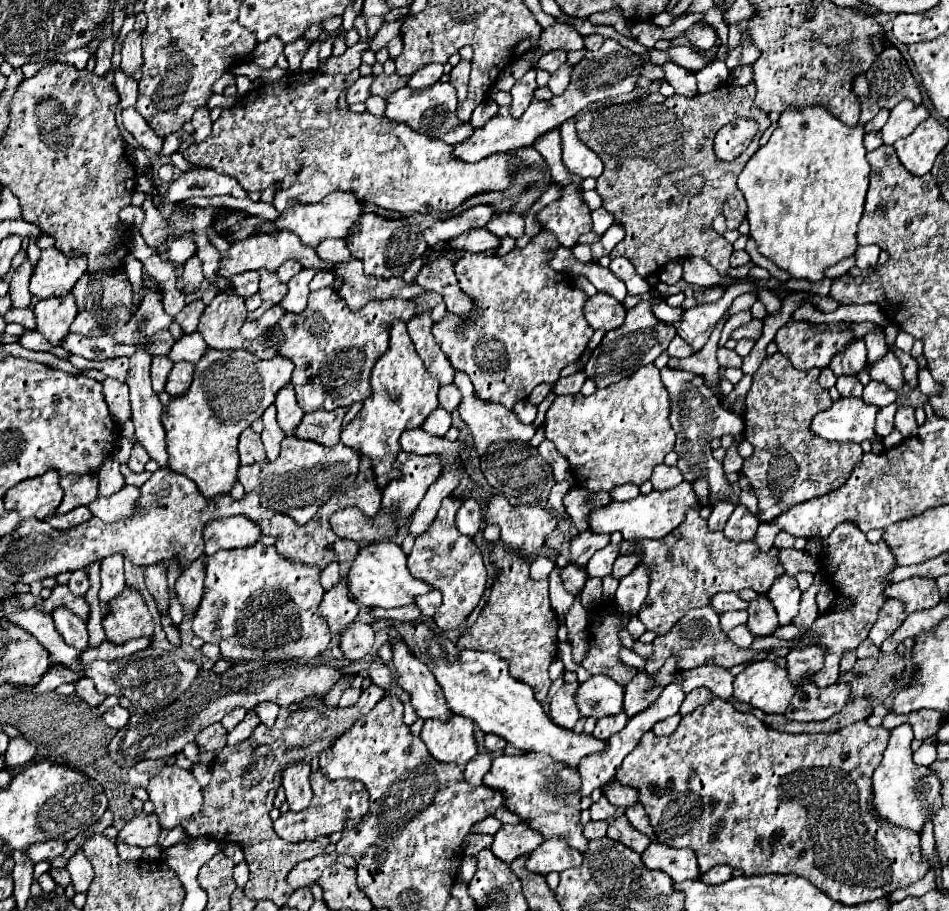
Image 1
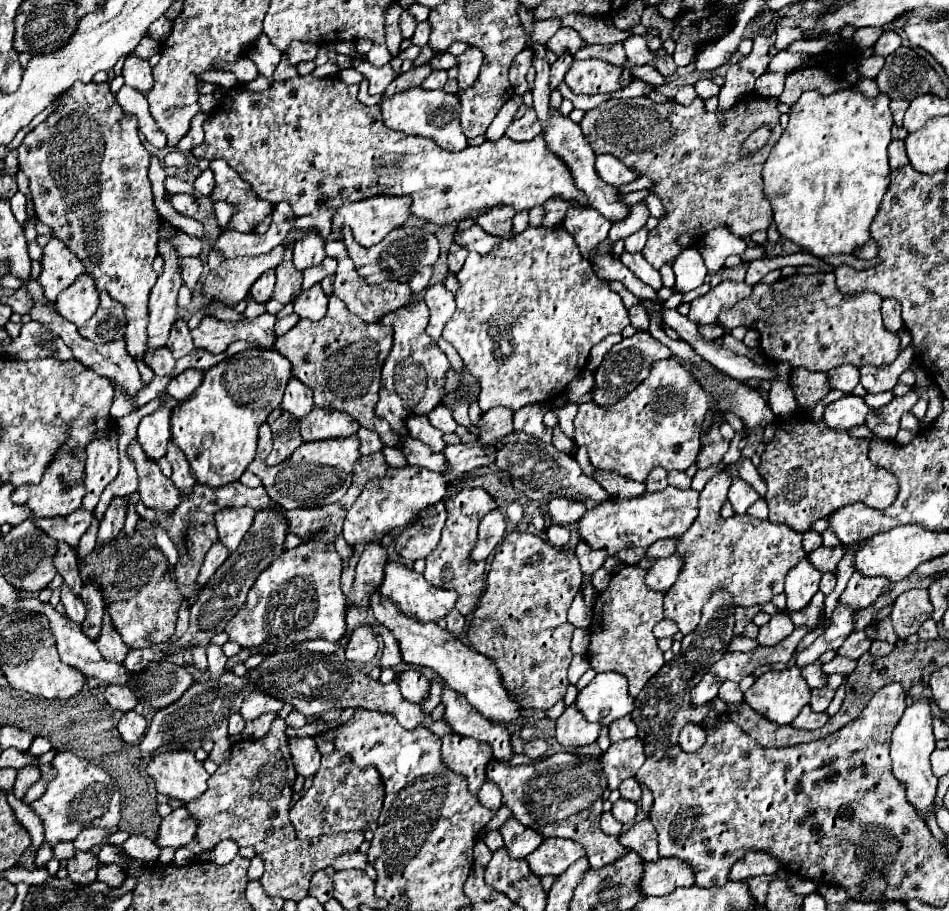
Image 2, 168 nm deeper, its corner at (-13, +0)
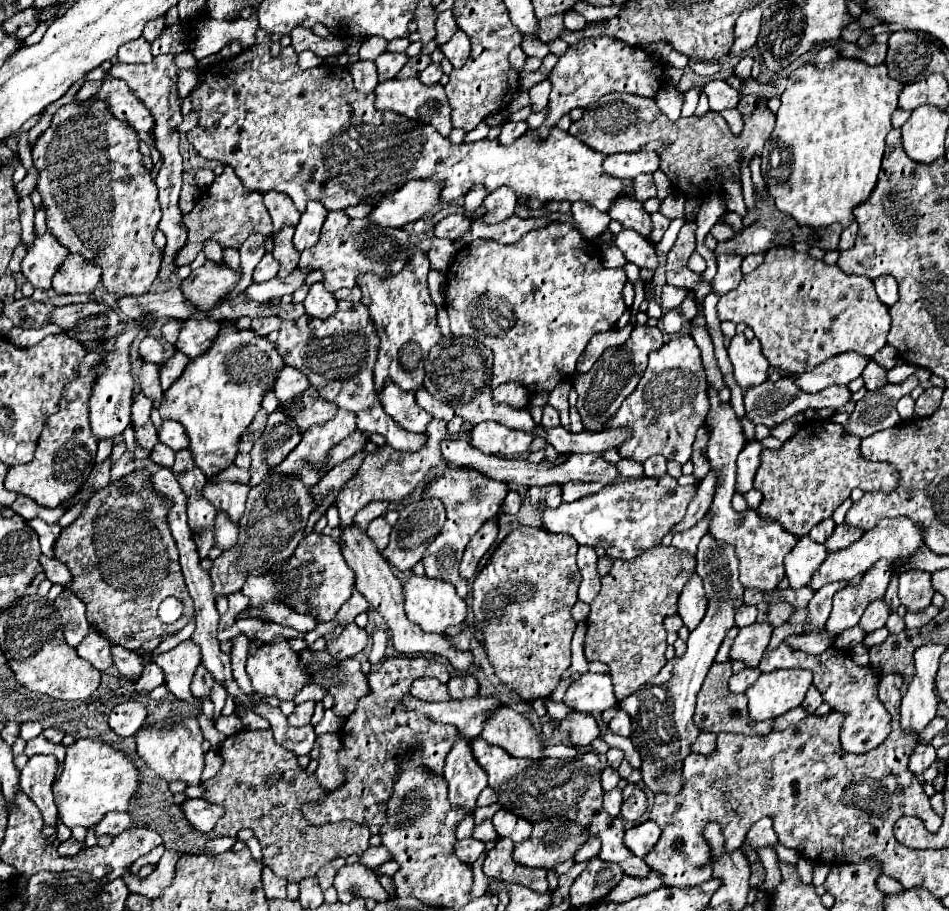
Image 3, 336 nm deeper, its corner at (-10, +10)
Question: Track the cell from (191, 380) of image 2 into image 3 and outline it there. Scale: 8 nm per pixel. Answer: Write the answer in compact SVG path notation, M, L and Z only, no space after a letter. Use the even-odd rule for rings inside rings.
M175 352L175 354L171 354L167 360L165 360L165 364L161 366L161 388L163 390L167 390L181 374L183 374L183 370L185 370L185 366L187 366L187 358L185 358L185 354L181 354L181 352Z

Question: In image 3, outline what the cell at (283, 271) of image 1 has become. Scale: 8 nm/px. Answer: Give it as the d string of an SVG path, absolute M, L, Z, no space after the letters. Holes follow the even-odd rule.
M307 202L307 210L301 214L301 222L297 224L295 236L293 236L295 248L299 252L317 244L325 216L327 216L327 210L325 206L321 206L321 202Z

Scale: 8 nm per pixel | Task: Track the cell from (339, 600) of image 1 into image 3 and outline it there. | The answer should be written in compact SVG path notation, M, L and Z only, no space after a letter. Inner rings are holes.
M379 516L377 520L373 520L373 522L369 524L367 532L369 532L369 538L377 544L379 552L385 550L387 542L389 542L389 534L391 534L391 524L389 524L383 516Z

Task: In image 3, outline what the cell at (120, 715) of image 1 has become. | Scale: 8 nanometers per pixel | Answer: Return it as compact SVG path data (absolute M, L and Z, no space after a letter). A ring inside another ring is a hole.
M123 702L113 708L109 716L109 726L117 736L127 738L139 730L145 718L147 718L147 710L141 702Z

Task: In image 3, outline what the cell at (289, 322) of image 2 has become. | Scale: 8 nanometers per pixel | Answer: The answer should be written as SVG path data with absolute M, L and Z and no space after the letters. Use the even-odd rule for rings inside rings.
M277 316L253 318L253 322L251 322L251 328L253 328L257 334L261 334L261 336L267 336L267 334L279 330L279 326L281 326L281 318L277 318Z

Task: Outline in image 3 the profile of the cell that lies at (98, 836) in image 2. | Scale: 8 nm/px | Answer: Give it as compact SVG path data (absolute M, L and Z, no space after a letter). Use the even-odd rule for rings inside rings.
M117 812L117 814L107 814L95 828L97 828L97 836L109 834L109 836L117 836L123 830L129 830L133 826L131 816L125 812Z

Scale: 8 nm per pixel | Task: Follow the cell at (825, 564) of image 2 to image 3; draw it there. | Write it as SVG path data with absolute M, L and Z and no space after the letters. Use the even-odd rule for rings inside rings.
M841 524L841 526L835 528L833 536L829 536L829 540L825 542L827 552L837 552L837 550L841 550L841 548L847 548L847 546L851 546L855 540L859 540L863 534L865 534L865 530L859 530L859 528L851 526L851 524Z

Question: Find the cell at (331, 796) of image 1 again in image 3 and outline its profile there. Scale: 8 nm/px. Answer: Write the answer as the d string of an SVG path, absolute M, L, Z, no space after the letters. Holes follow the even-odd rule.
M425 656L387 658L379 672L369 674L369 694L357 702L355 712L347 718L341 730L343 748L339 752L339 760L341 766L345 766L347 780L339 790L329 792L325 802L303 806L303 814L311 824L321 826L325 822L353 820L363 826L383 826L387 822L387 802L393 796L393 784L399 776L397 758L405 756L409 750L415 750L423 758L423 766L427 770L443 776L445 756L453 748L459 730L449 724L435 724L425 714L411 712L403 706L403 696L409 694L413 680L425 676L433 676L443 684L451 678L445 664ZM369 720L373 722L373 732L369 732Z

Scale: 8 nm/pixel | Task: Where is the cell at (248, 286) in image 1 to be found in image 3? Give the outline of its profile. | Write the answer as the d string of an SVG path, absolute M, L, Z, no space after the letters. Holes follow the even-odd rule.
M267 252L253 272L253 282L267 282L267 280L275 278L277 272L279 272L279 262L273 258L273 254Z

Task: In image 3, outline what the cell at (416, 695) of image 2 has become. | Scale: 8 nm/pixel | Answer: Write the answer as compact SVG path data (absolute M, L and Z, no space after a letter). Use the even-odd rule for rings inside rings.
M419 678L417 682L413 682L411 696L421 698L425 702L447 702L447 700L451 700L447 686L435 678Z

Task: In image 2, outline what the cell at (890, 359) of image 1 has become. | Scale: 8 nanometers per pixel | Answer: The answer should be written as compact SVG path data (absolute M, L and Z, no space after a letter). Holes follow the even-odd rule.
M818 272L810 276L790 276L784 280L778 280L774 284L756 284L752 290L752 296L742 300L730 310L724 310L720 314L720 324L724 328L752 328L758 330L762 336L762 350L766 358L772 362L790 362L792 368L806 368L812 372L830 372L836 366L852 364L856 368L872 364L876 368L882 368L886 364L892 364L900 356L900 338L894 332L888 332L882 324L880 316L880 304L882 298L876 294L858 294L858 296L842 296L836 288L834 274Z

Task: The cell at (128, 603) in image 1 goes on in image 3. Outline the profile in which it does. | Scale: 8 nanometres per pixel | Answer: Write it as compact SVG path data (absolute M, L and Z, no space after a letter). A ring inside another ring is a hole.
M133 470L123 476L117 486L107 486L93 494L79 518L61 530L53 544L55 558L63 562L73 576L69 590L85 602L89 624L95 626L109 644L137 650L151 638L183 630L183 626L195 618L193 600L185 590L177 560L177 546L167 524L171 506L173 502L155 492L153 482L145 478L141 470ZM121 488L129 488L131 494L125 496ZM167 596L175 596L183 602L183 616L173 624L165 624L157 618L157 608Z

